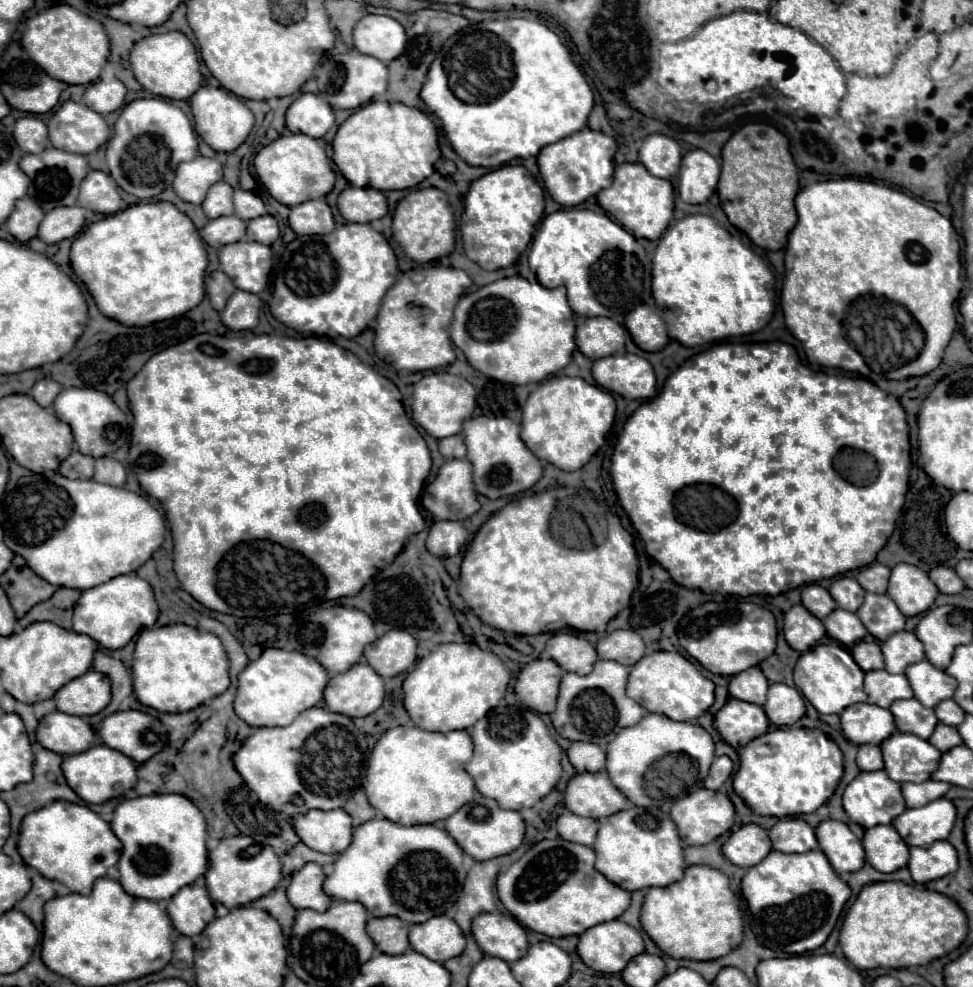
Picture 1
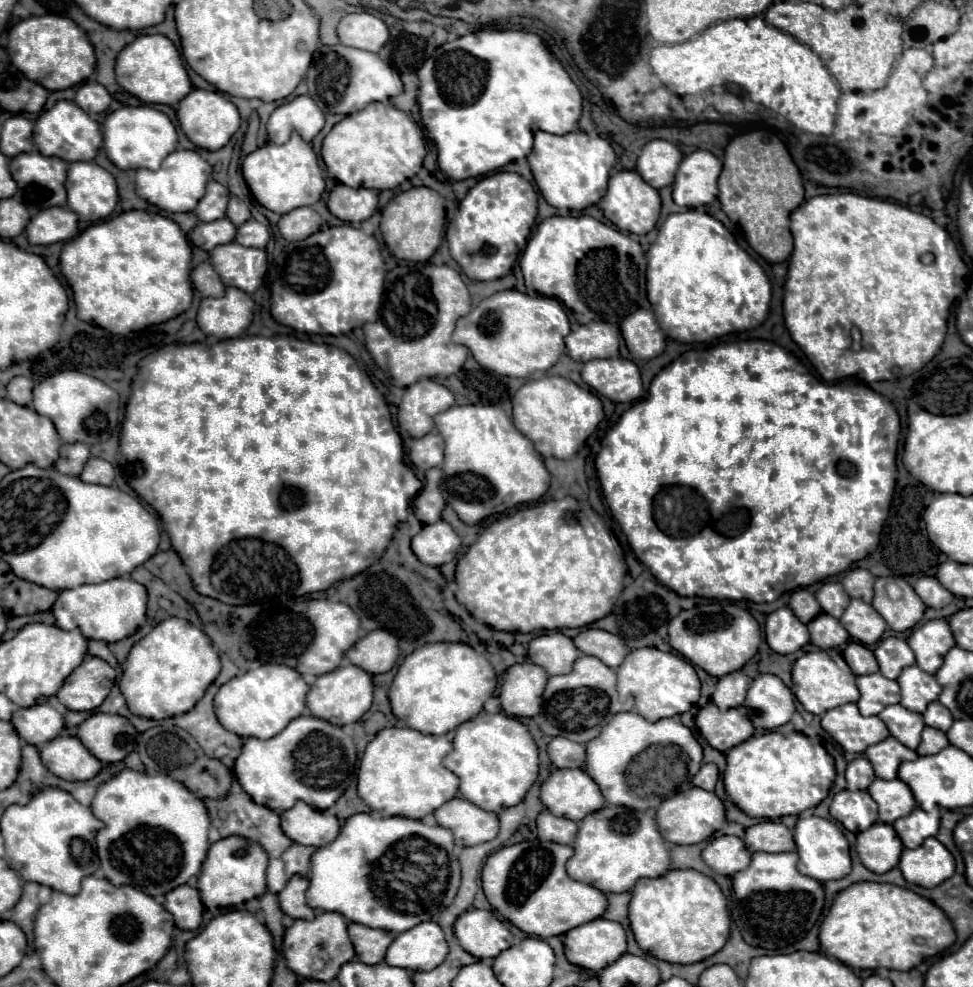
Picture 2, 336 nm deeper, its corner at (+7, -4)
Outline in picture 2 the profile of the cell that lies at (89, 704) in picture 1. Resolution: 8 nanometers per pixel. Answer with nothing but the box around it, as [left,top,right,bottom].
[56,656,116,712]

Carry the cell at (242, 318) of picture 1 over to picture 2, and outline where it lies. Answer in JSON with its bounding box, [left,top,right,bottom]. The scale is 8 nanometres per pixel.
[196,288,254,338]

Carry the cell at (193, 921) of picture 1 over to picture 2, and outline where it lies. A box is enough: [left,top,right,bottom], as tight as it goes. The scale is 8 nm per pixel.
[164,884,202,930]

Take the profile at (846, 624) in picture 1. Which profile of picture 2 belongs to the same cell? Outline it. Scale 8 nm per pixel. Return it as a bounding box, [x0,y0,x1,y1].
[808,612,850,650]

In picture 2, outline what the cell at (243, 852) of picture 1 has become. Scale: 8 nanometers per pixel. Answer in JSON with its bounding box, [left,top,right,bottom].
[198,836,268,910]

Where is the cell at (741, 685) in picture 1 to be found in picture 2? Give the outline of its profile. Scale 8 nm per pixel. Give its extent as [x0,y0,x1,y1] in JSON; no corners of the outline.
[712,670,748,710]

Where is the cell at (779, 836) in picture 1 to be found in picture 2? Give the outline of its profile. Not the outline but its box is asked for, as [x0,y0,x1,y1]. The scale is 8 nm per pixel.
[744,822,794,852]

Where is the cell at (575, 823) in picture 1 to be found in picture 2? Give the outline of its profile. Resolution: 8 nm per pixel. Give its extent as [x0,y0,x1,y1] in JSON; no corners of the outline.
[536,810,578,846]

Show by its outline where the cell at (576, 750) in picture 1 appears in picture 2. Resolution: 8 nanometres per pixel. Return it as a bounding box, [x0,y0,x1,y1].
[548,738,586,768]

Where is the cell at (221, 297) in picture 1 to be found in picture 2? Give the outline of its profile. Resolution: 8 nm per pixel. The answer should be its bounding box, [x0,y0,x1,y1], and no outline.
[190,262,226,298]

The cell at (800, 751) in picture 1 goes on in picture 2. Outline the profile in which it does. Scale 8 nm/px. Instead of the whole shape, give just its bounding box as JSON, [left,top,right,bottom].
[724,732,836,820]

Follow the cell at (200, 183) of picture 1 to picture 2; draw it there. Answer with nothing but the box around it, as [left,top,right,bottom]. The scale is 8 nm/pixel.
[134,150,212,212]

